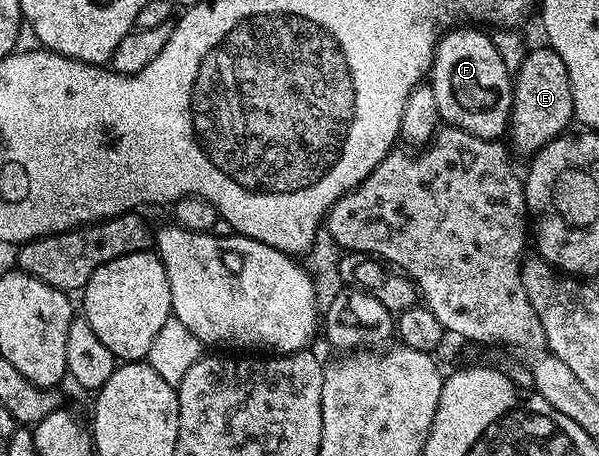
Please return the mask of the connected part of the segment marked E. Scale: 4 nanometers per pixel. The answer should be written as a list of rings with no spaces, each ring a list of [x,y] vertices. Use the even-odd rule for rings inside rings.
[[[528,48],[521,67],[513,73],[509,145],[516,154],[534,155],[556,137],[564,136],[568,132],[567,124],[572,124],[575,115],[573,87],[569,83],[569,71],[565,71],[565,62],[557,51],[542,48]]]

